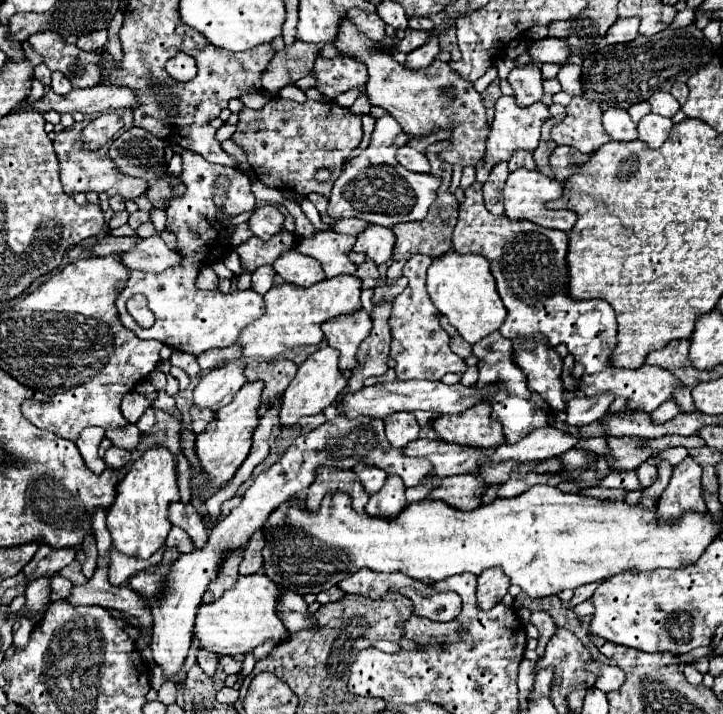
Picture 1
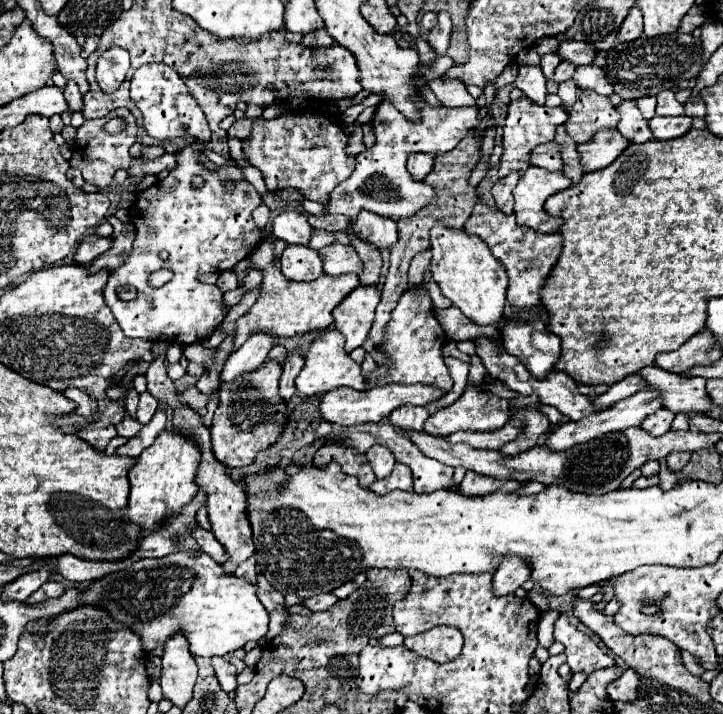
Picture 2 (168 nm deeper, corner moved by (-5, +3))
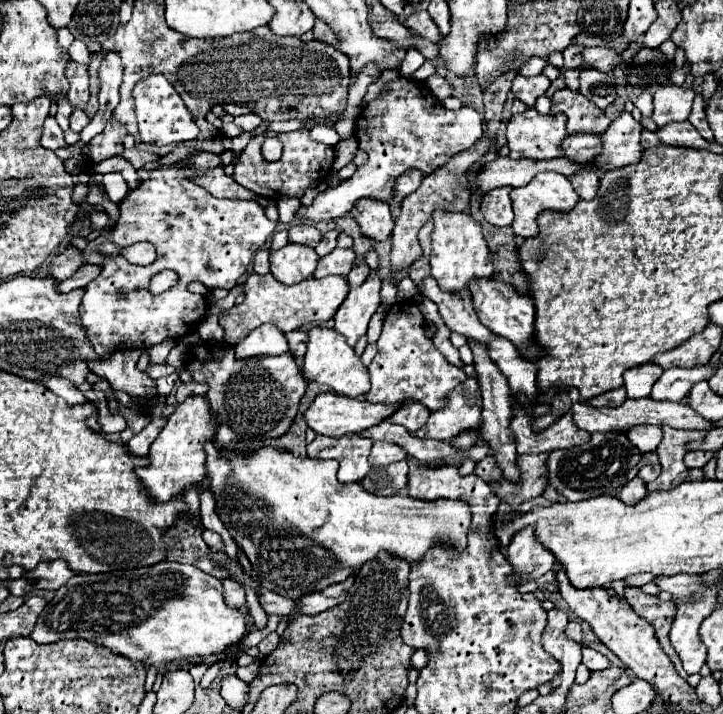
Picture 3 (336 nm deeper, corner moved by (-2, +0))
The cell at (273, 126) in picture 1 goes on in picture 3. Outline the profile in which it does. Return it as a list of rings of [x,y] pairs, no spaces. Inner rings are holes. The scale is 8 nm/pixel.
[[[297,129],[291,133],[279,133],[279,141],[283,143],[283,155],[279,161],[275,163],[267,163],[265,159],[261,159],[261,143],[267,135],[257,135],[253,137],[247,147],[243,149],[239,163],[235,165],[233,171],[233,179],[251,189],[253,193],[257,193],[259,197],[265,197],[269,201],[277,201],[281,197],[301,197],[303,191],[309,187],[311,181],[323,181],[327,179],[333,159],[335,159],[335,149],[323,143],[315,143],[309,139],[309,131],[307,129]]]

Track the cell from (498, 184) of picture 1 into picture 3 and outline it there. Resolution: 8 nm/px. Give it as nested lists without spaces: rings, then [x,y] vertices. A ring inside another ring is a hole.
[[[501,187],[501,189],[493,189],[487,195],[483,195],[481,213],[487,223],[495,227],[511,227],[513,211],[511,211],[509,193],[511,193],[509,187]]]

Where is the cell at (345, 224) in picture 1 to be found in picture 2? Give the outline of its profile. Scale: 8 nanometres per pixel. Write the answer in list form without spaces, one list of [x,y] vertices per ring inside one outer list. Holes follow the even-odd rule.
[[[304,212],[304,216],[306,216],[306,220],[308,220],[314,228],[322,228],[322,230],[328,230],[328,232],[348,230],[348,226],[352,226],[352,220],[350,220],[350,218],[344,218],[344,216],[332,216],[332,214],[314,216],[314,214],[308,214],[308,212]]]

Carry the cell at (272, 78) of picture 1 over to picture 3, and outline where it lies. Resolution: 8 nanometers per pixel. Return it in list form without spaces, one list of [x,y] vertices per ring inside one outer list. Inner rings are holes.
[[[317,19],[315,21],[315,27],[313,27],[313,33],[315,33],[315,39],[317,41],[323,41],[323,43],[329,43],[329,45],[337,45],[337,35],[333,33],[333,29],[329,29],[329,25],[325,25],[325,21]]]

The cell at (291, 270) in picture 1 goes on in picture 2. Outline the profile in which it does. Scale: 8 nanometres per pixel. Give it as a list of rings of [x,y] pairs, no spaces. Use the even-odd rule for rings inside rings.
[[[286,246],[284,254],[280,256],[282,274],[288,280],[316,280],[324,274],[322,258],[316,250],[308,246]]]

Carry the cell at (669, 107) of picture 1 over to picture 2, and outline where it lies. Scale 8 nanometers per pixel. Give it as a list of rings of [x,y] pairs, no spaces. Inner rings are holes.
[[[662,90],[656,98],[658,98],[658,108],[656,108],[658,116],[682,116],[684,114],[684,106],[676,100],[674,90]]]

